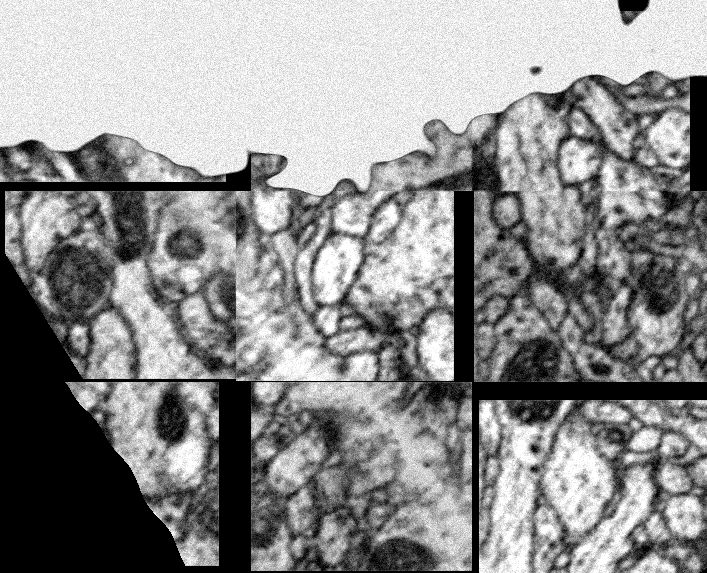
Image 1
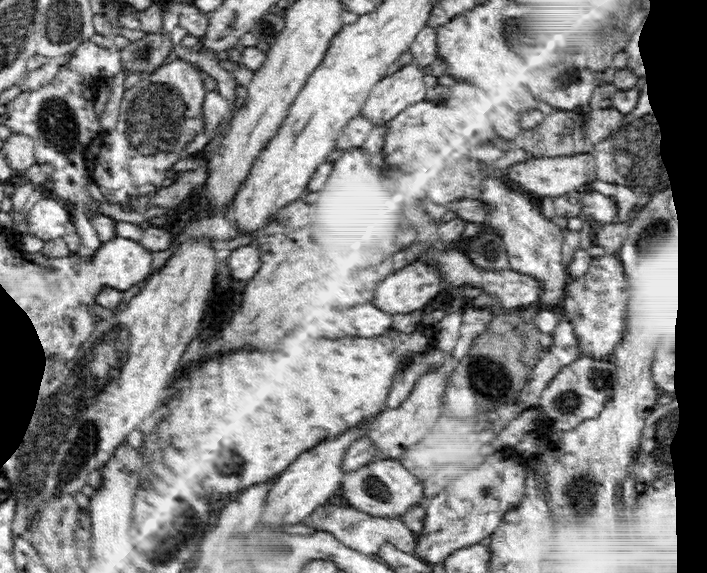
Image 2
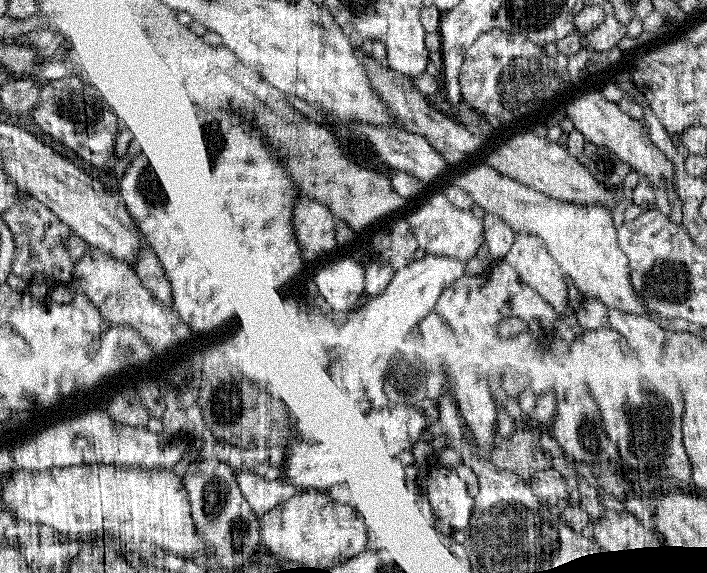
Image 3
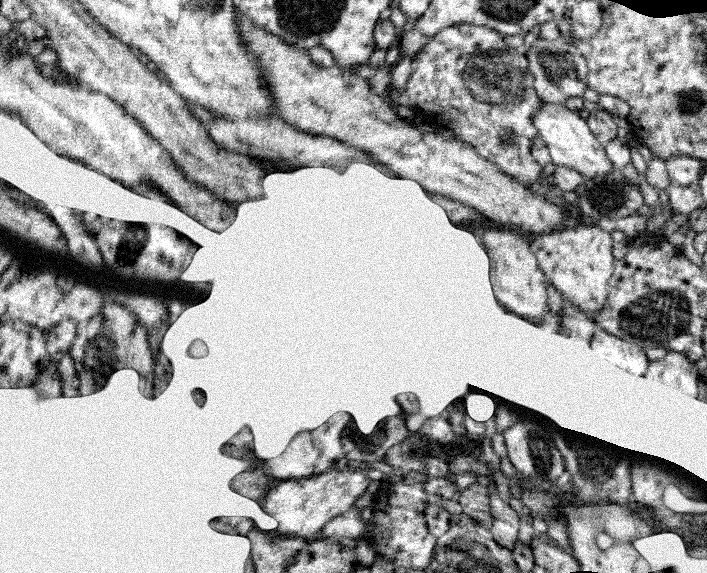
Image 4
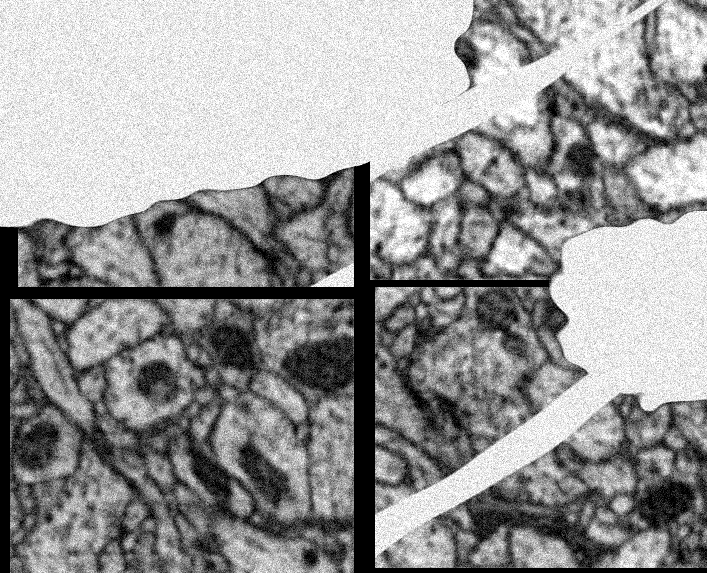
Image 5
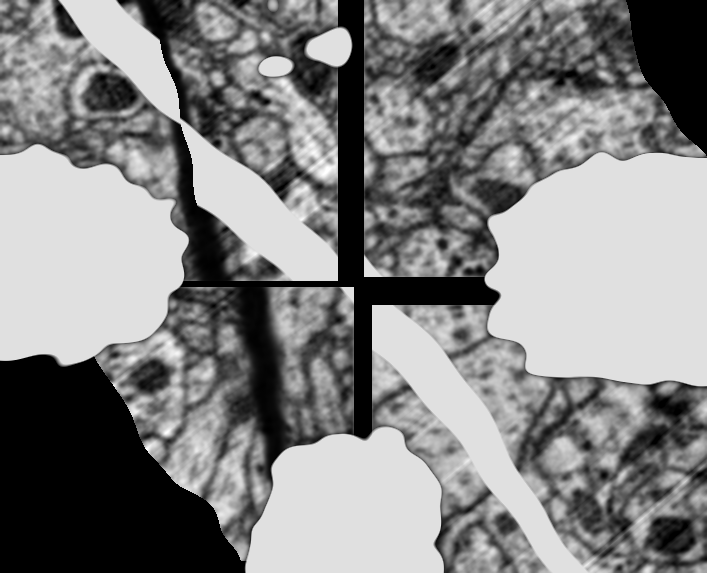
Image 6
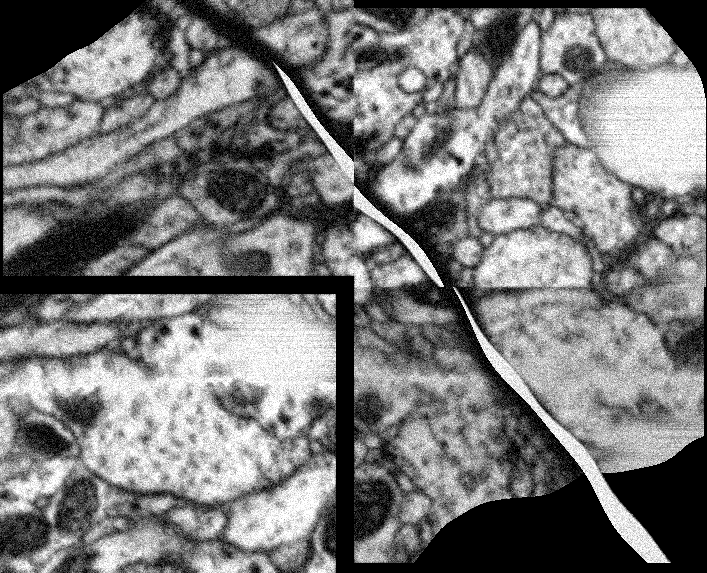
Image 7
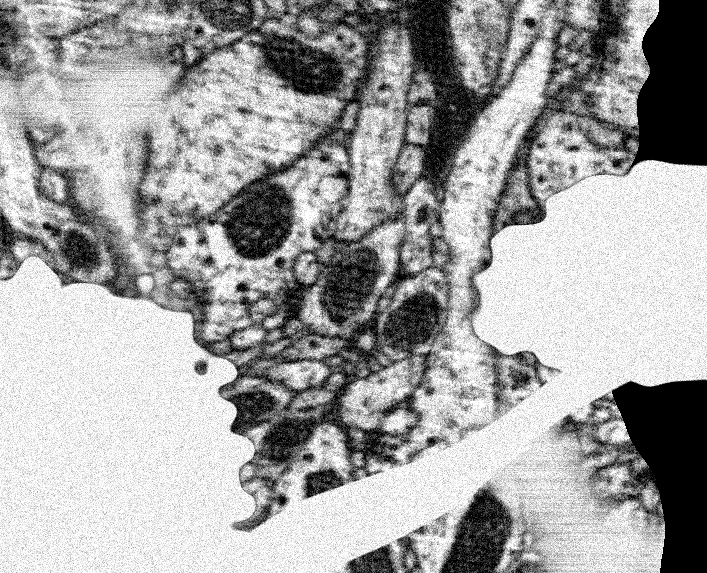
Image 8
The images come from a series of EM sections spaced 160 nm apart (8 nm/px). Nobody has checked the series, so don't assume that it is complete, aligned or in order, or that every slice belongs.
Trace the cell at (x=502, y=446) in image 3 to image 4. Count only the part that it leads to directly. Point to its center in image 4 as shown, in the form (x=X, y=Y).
(x=475, y=502)

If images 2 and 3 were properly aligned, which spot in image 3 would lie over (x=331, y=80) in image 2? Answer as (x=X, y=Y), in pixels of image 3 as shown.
(x=566, y=231)

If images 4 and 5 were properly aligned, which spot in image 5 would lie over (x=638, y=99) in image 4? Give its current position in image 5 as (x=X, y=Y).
(x=690, y=407)

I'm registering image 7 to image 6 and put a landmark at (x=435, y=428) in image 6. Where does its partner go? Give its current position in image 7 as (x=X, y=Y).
(x=179, y=402)

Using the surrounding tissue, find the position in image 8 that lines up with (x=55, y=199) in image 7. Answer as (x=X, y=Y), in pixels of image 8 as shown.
(x=493, y=169)

